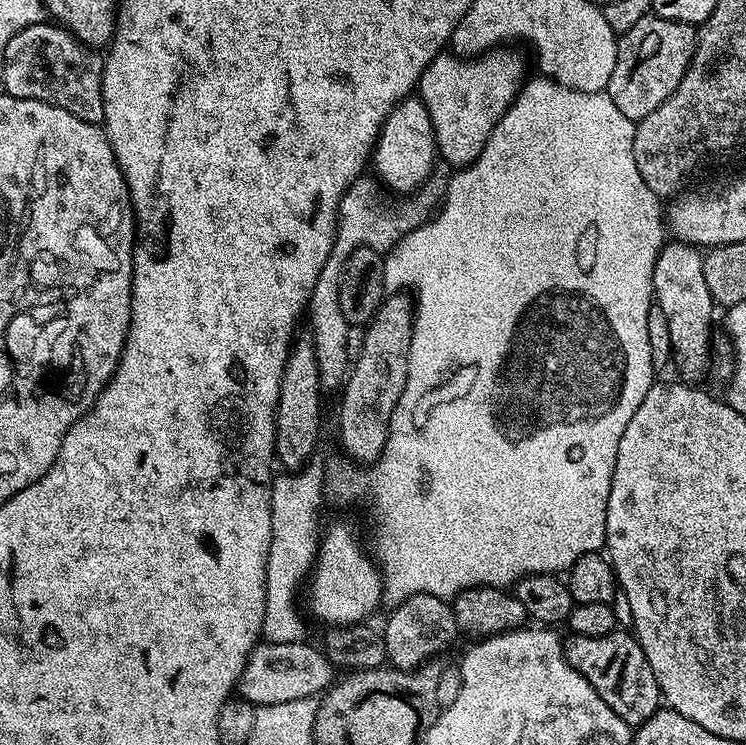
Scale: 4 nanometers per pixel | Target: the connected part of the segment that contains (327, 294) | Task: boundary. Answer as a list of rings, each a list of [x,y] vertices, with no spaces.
[[[440,170],[432,175],[401,202],[397,208],[388,208],[385,212],[372,209],[372,188],[365,182],[350,185],[340,199],[336,215],[336,237],[330,250],[330,258],[326,258],[326,266],[322,266],[322,274],[318,274],[318,282],[314,282],[314,290],[308,299],[306,318],[312,322],[310,339],[312,349],[316,351],[316,365],[320,371],[321,389],[339,389],[346,379],[350,368],[350,352],[348,356],[348,332],[350,326],[346,318],[342,318],[342,306],[338,306],[338,278],[342,274],[342,266],[350,254],[359,248],[373,248],[381,254],[388,253],[396,243],[414,229],[423,224],[437,211],[448,188],[449,177],[443,176]]]

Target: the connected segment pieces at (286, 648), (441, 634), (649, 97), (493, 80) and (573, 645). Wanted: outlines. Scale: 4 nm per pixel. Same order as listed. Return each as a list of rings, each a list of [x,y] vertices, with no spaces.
[[[261,642],[250,654],[246,666],[240,675],[238,696],[248,700],[254,706],[294,702],[294,698],[319,697],[328,691],[334,683],[334,665],[319,647],[309,642]]]
[[[414,594],[391,609],[388,621],[382,627],[386,660],[391,667],[401,668],[404,672],[419,669],[420,665],[439,657],[458,636],[454,622],[454,610],[445,597],[434,594]]]
[[[655,14],[638,18],[637,24],[626,30],[616,45],[616,61],[614,74],[610,74],[610,82],[606,89],[608,97],[630,118],[639,122],[650,114],[682,82],[688,64],[692,61],[692,52],[696,49],[697,29],[691,24],[674,22]]]
[[[489,50],[483,56],[475,58],[441,54],[428,63],[426,70],[420,76],[418,98],[430,114],[430,122],[434,126],[436,151],[443,163],[445,160],[446,163],[453,164],[453,169],[467,168],[469,164],[475,162],[478,154],[482,154],[482,146],[486,146],[486,138],[490,138],[494,126],[498,126],[502,114],[506,114],[508,107],[515,102],[525,83],[523,58],[508,51],[512,50]]]
[[[624,630],[606,634],[602,638],[586,638],[569,635],[564,644],[564,656],[598,690],[598,698],[618,714],[618,718],[627,724],[639,726],[662,706],[660,687],[654,678],[654,670],[650,670],[650,662],[646,662],[646,654],[637,642],[635,635]]]

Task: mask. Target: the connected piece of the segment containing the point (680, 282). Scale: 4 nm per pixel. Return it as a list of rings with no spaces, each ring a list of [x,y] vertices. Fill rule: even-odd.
[[[668,242],[660,249],[654,262],[654,282],[652,294],[655,307],[666,314],[666,322],[670,322],[670,342],[672,343],[672,358],[674,368],[681,372],[683,379],[688,382],[700,382],[712,364],[712,311],[714,305],[712,295],[706,286],[706,274],[702,274],[704,257],[699,247],[683,242]]]

